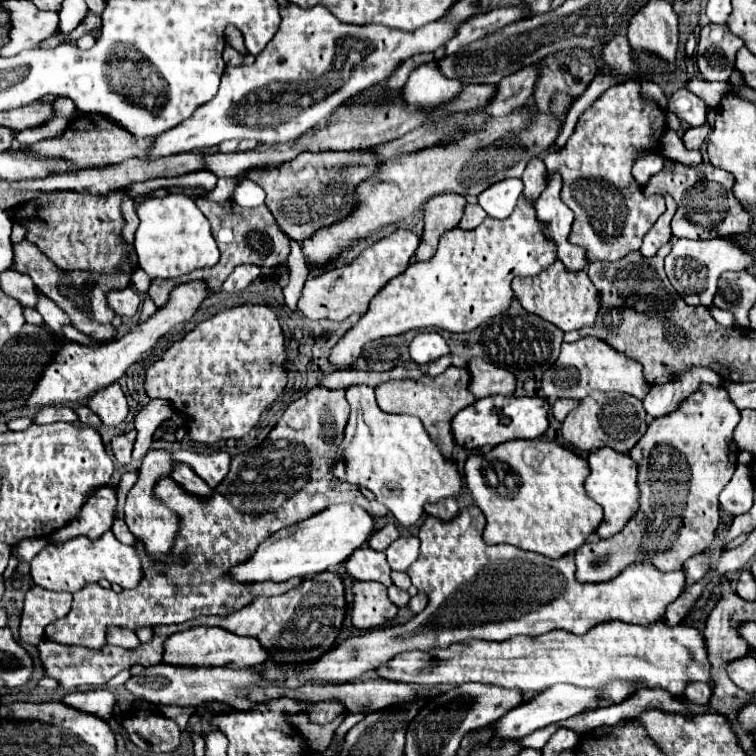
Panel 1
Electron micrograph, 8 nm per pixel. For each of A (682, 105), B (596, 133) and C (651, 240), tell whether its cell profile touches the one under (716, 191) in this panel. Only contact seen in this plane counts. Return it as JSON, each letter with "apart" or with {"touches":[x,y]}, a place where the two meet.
{"A":"apart","B":{"touches":[650,195]},"C":{"touches":[673,215]}}

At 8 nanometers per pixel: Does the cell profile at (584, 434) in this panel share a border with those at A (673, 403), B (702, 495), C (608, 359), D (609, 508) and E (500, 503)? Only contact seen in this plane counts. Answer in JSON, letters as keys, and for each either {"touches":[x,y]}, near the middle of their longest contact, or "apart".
{"A":{"touches":[645,410]},"B":{"touches":[640,436]},"C":{"touches":[613,390]},"D":{"touches":[608,447]},"E":{"touches":[572,448]}}

